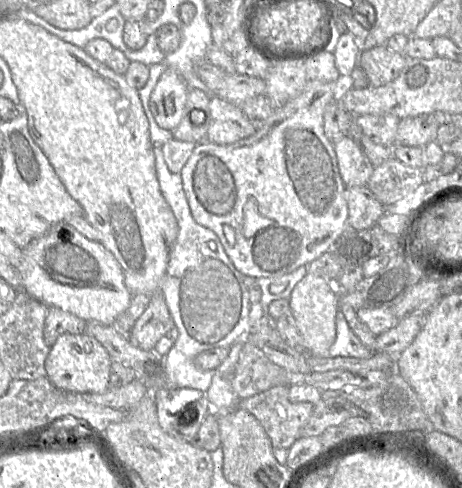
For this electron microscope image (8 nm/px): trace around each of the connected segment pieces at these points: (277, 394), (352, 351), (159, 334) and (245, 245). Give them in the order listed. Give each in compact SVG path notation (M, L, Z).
M278 385L254 396L239 400L238 408L254 415L263 426L275 449L288 450L301 438L301 430L311 417L314 404L310 402L292 402L289 399L289 386Z
M337 310L335 316L336 337L329 349L329 357L364 357L369 358L372 352L368 350L350 329L343 313Z
M158 290L151 295L147 308L127 336L134 346L142 350L153 350L157 342L174 326L165 298L161 290Z
M308 80L302 93L289 100L282 107L276 108L263 127L258 127L252 136L229 145L220 145L209 141L198 143L182 168L180 175L192 216L198 224L216 234L231 262L243 275L255 278L278 277L295 270L301 265L308 265L326 252L346 228L348 217L348 205L345 199L346 186L338 171L333 143L327 139L323 128L325 107L331 101L337 99L340 89L342 89L340 82Z

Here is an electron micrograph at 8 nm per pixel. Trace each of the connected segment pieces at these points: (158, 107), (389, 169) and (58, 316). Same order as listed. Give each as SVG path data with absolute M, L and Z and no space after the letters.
M165 66L149 100L151 113L161 128L174 131L178 127L189 89L174 69Z
M390 157L374 167L367 187L384 205L390 205L423 183L421 168L408 166L395 157Z
M49 307L44 322L43 336L45 343L51 347L58 336L63 333L85 333L87 321L57 307Z

